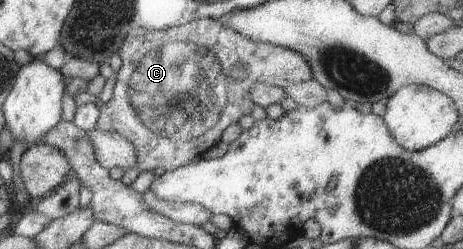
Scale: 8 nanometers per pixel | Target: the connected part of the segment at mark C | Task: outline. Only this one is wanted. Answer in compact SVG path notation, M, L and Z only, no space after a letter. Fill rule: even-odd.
M219 19L194 20L164 31L132 26L118 54L122 68L115 74L118 80L112 99L106 104L99 103L101 114L96 128L116 131L130 140L136 151L137 167L142 172L157 168L168 172L176 170L217 145L230 124L251 114L255 105L250 98L252 84L260 82L284 89L288 82L313 79L308 60L296 50L246 38L238 30L224 26Z

